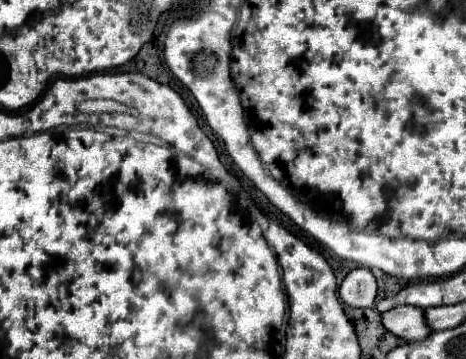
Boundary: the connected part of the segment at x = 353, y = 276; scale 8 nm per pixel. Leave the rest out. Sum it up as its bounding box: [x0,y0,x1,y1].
[339,268,377,308]

